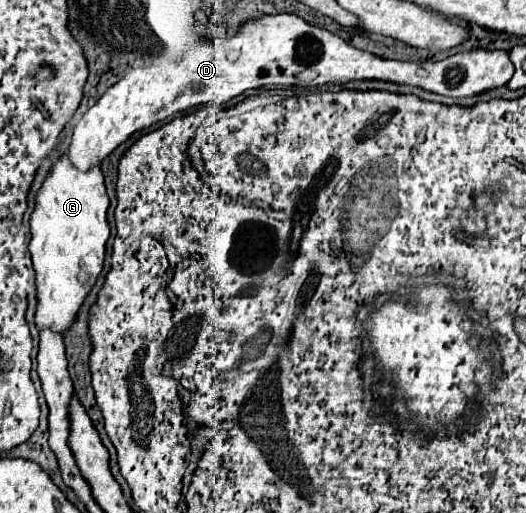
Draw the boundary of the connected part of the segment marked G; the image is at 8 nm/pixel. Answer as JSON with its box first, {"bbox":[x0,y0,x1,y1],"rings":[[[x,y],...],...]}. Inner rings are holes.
{"bbox":[29,153,109,331],"rings":[[[69,153],[61,155],[57,163],[47,173],[41,189],[35,195],[35,209],[31,213],[31,241],[29,251],[33,259],[33,269],[37,273],[37,329],[53,329],[53,331],[65,331],[73,321],[81,307],[81,301],[91,291],[91,285],[95,285],[97,275],[103,269],[105,259],[105,243],[109,239],[109,223],[107,223],[107,207],[109,197],[105,193],[105,179],[101,167],[91,167],[89,171],[81,171],[73,167],[69,161]]]}

